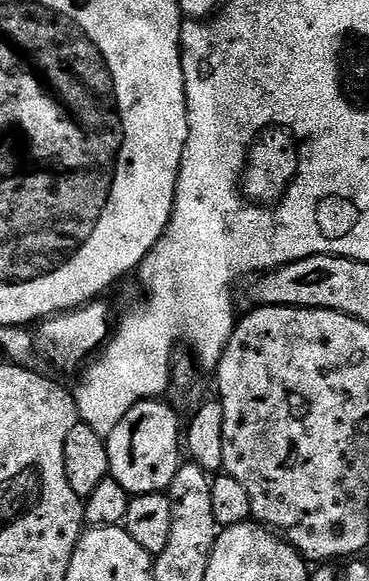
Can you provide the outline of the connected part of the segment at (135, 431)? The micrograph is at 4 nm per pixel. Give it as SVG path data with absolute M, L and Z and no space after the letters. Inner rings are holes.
M144 399L135 403L126 413L126 417L122 417L118 425L114 425L112 432L106 436L106 442L108 474L114 481L118 481L118 485L122 485L122 489L128 491L129 496L164 493L174 481L174 473L178 473L182 462L182 419L166 402L160 399Z

